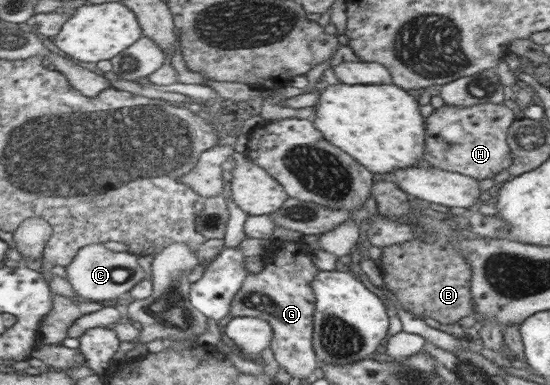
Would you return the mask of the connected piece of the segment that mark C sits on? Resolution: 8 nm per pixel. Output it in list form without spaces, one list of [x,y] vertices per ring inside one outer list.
[[[103,243],[85,246],[66,268],[66,279],[77,294],[89,301],[117,300],[121,294],[130,290],[141,280],[147,278],[139,265],[139,258],[130,250],[115,252],[105,248]]]

